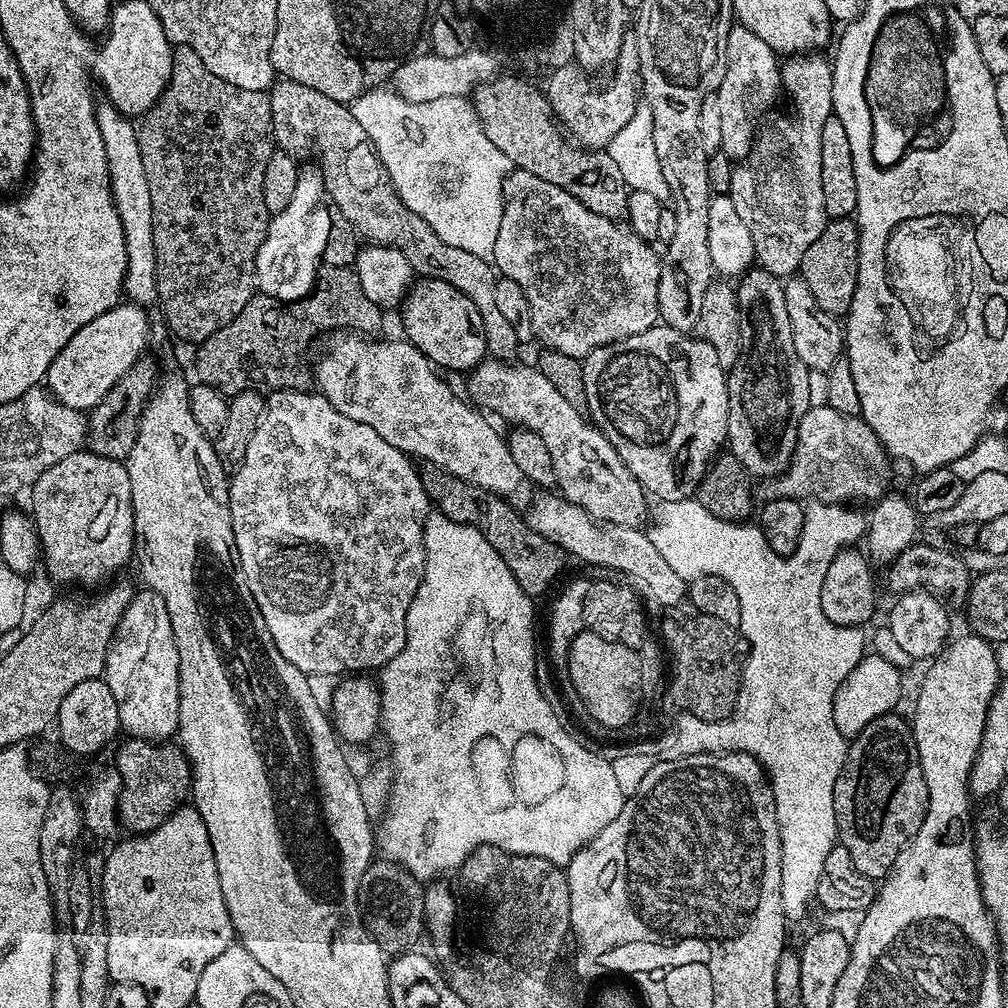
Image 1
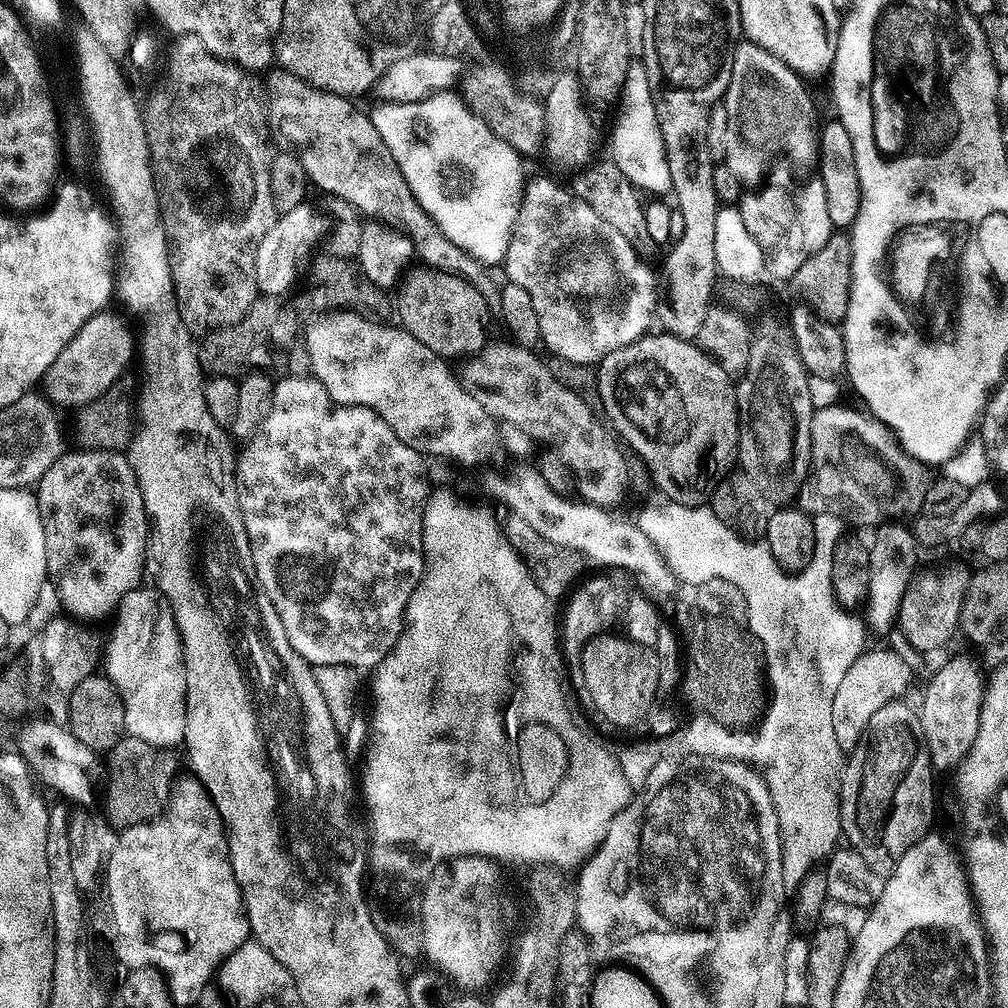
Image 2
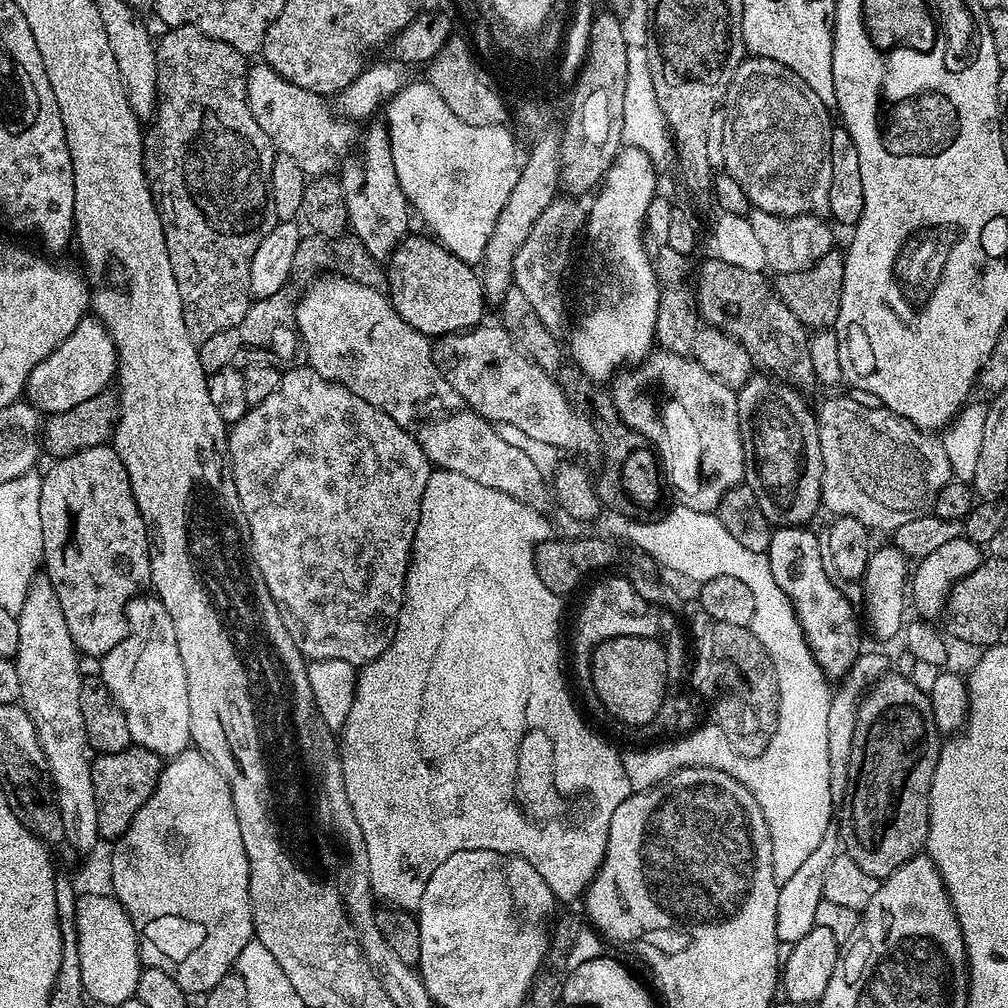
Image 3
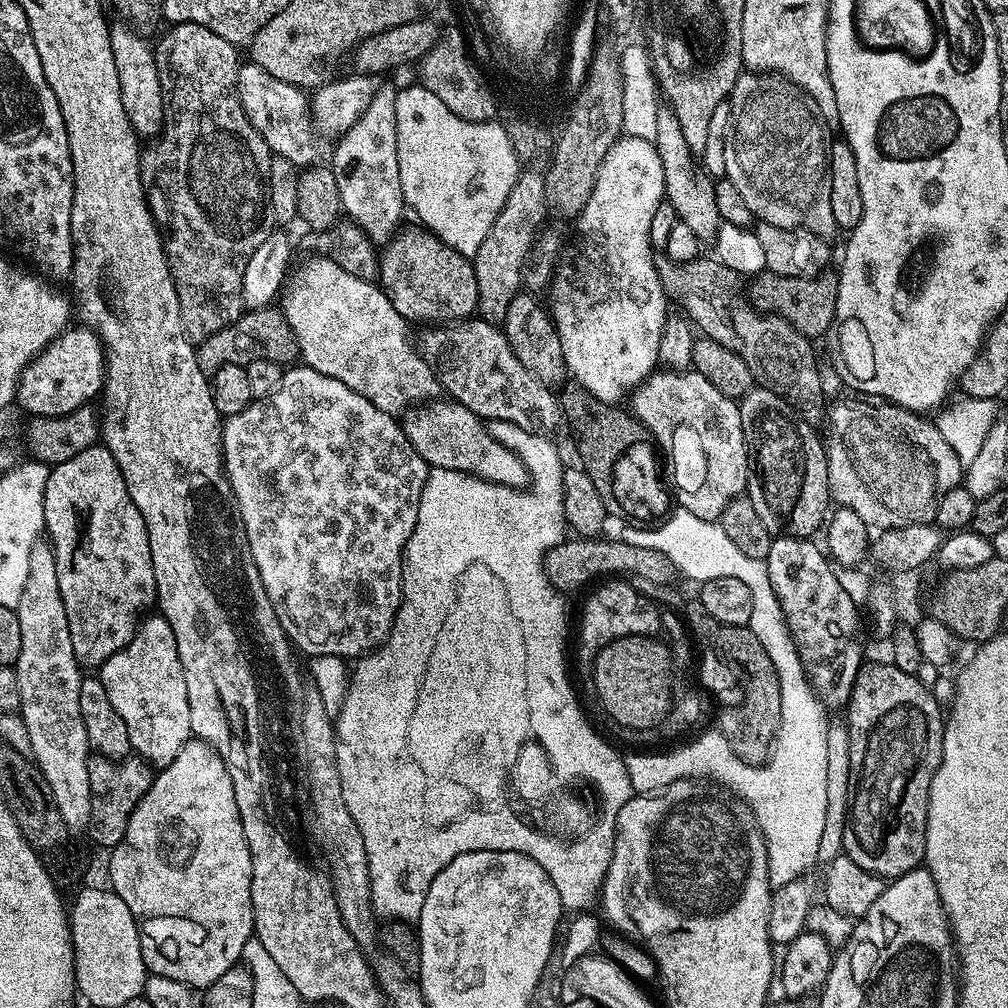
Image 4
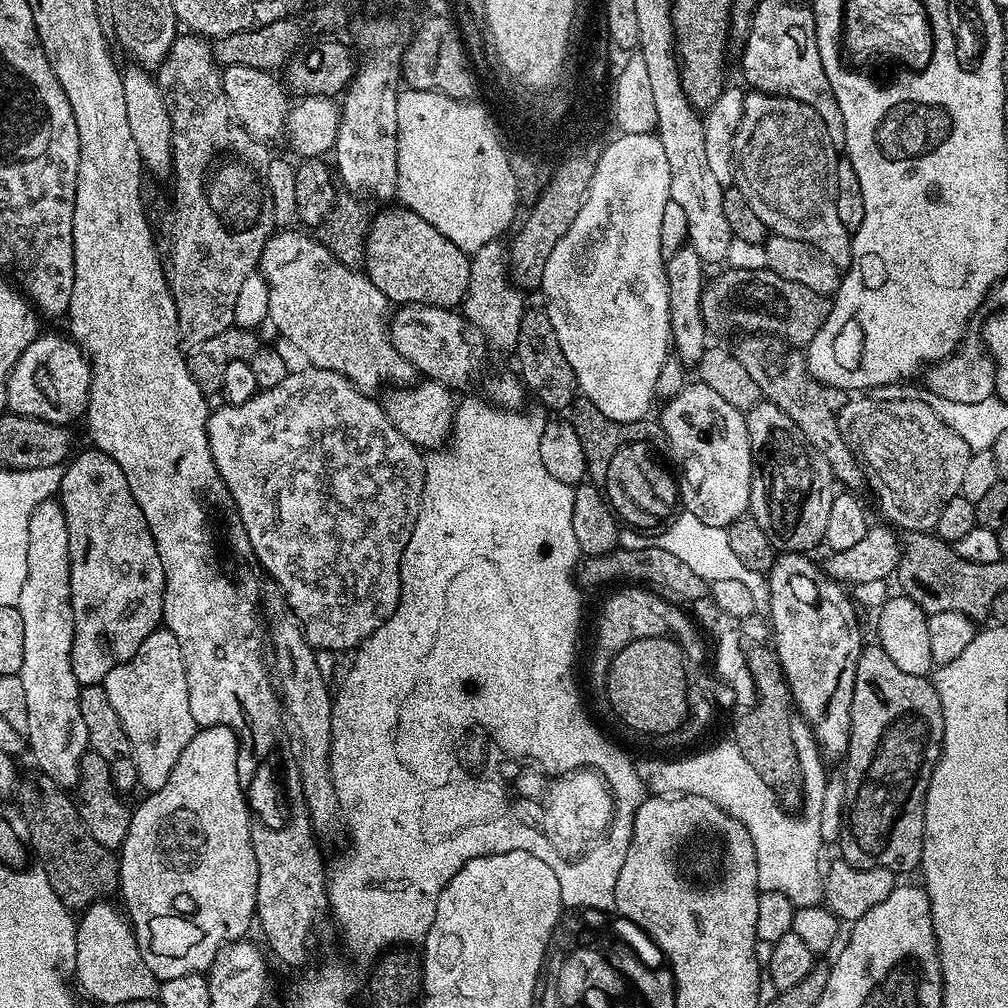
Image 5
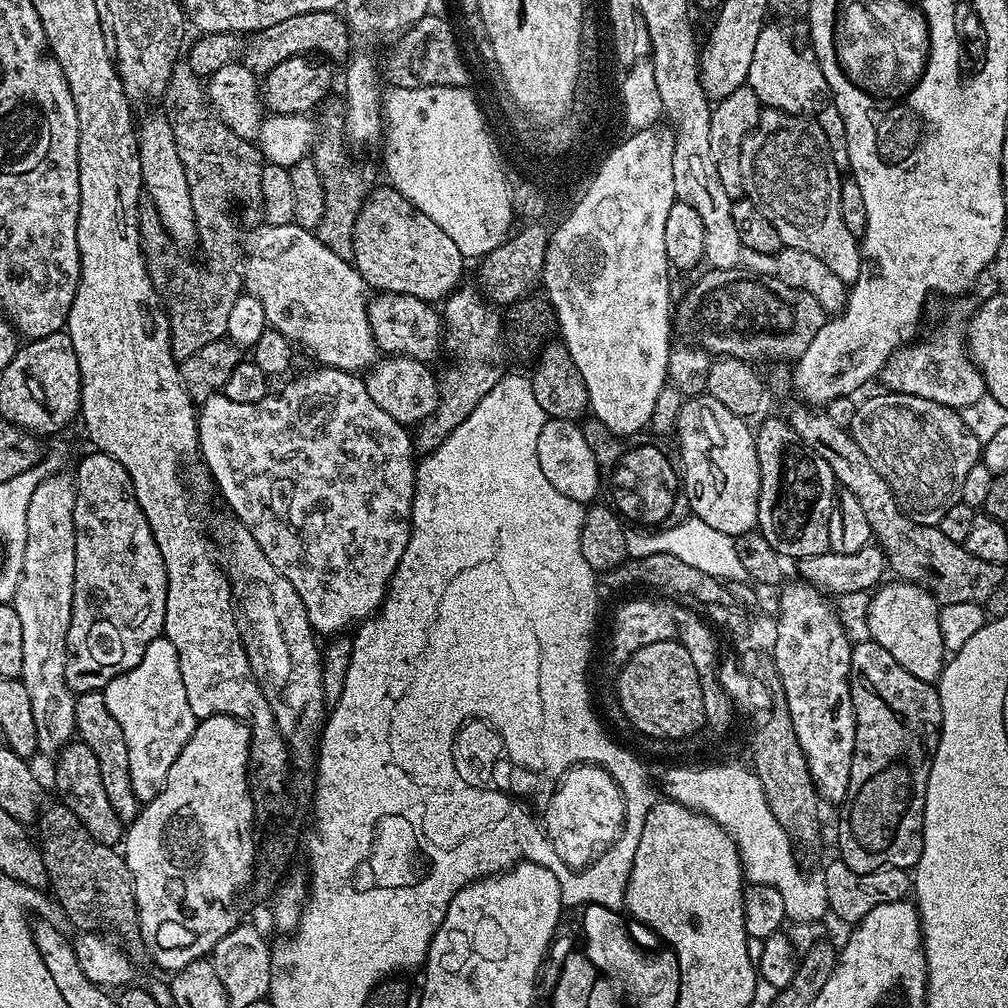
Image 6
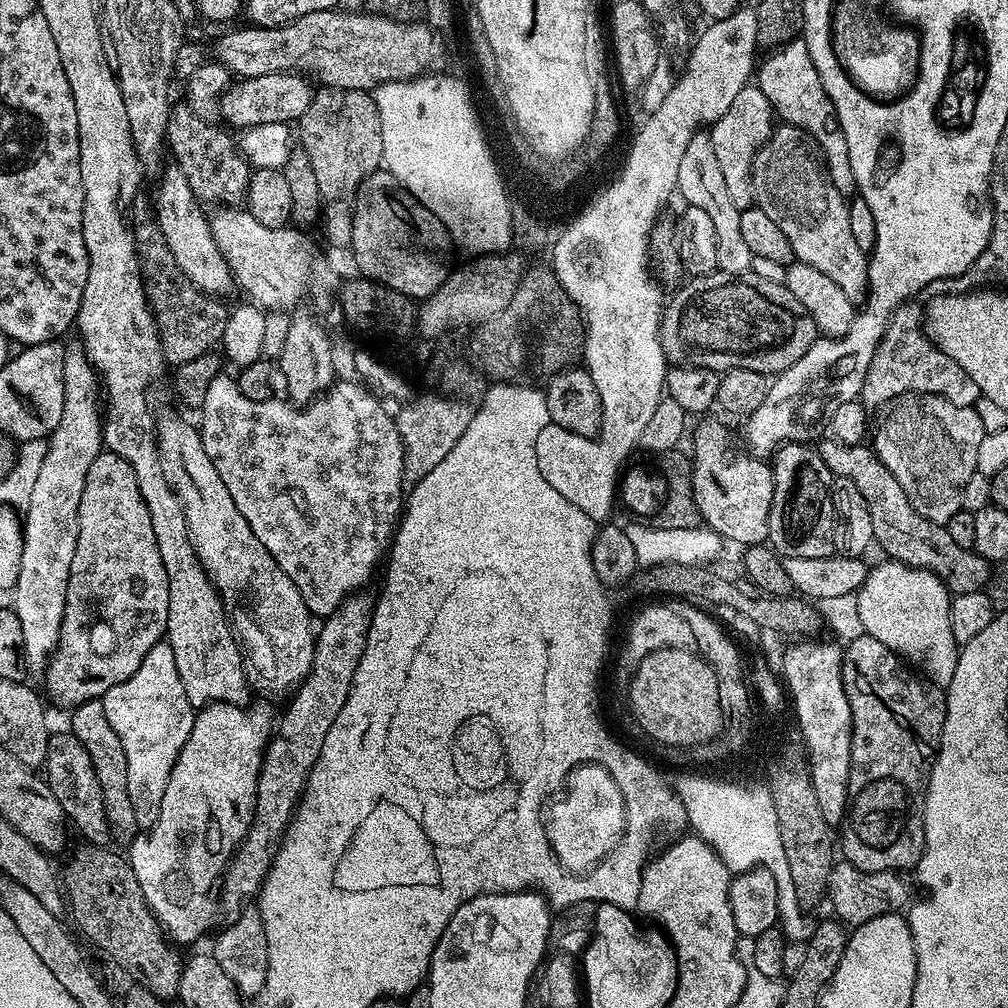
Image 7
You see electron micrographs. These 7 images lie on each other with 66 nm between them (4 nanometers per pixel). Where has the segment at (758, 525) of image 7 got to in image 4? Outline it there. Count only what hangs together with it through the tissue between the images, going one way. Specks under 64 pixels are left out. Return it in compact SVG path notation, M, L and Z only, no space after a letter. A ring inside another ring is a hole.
M653 371L631 395L631 411L652 429L658 441L672 431L674 500L698 518L719 521L732 500L745 495L748 486L748 447L742 434L740 406L722 390L714 390L702 374Z

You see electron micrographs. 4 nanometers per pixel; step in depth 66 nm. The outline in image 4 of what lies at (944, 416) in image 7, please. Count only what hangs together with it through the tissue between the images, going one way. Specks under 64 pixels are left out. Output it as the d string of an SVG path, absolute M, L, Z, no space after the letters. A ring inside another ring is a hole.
M840 398L831 405L836 411L836 428L844 432L844 440L852 440L856 460L864 468L864 476L880 488L880 496L888 500L892 512L908 516L915 524L932 524L938 502L946 490L962 484L962 465L939 433L935 423L919 411L903 408L900 404L877 402L872 398Z

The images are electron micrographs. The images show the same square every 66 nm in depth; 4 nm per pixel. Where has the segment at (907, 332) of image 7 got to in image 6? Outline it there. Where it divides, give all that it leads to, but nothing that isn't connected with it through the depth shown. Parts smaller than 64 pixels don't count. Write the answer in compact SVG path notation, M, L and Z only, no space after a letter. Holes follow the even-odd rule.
M953 299L946 308L946 318L939 326L936 336L916 344L909 343L887 360L879 379L887 391L913 393L916 397L936 401L947 408L962 411L976 404L986 395L987 388L980 368L967 353L968 321L979 308L977 301Z

